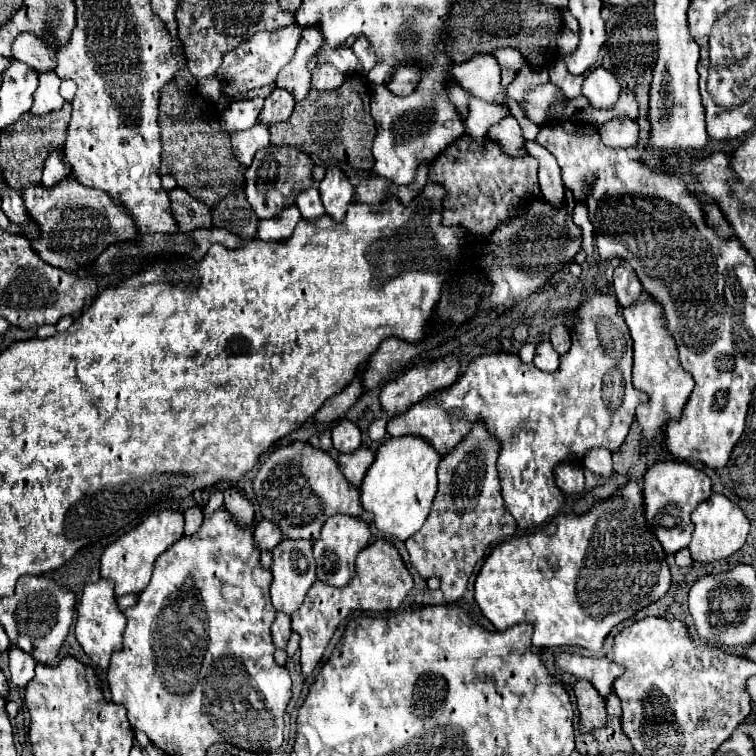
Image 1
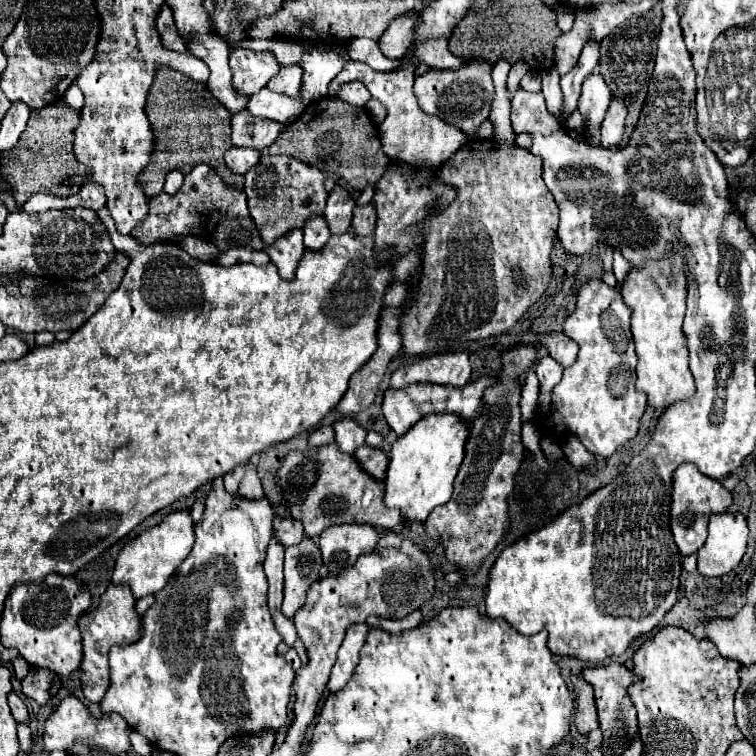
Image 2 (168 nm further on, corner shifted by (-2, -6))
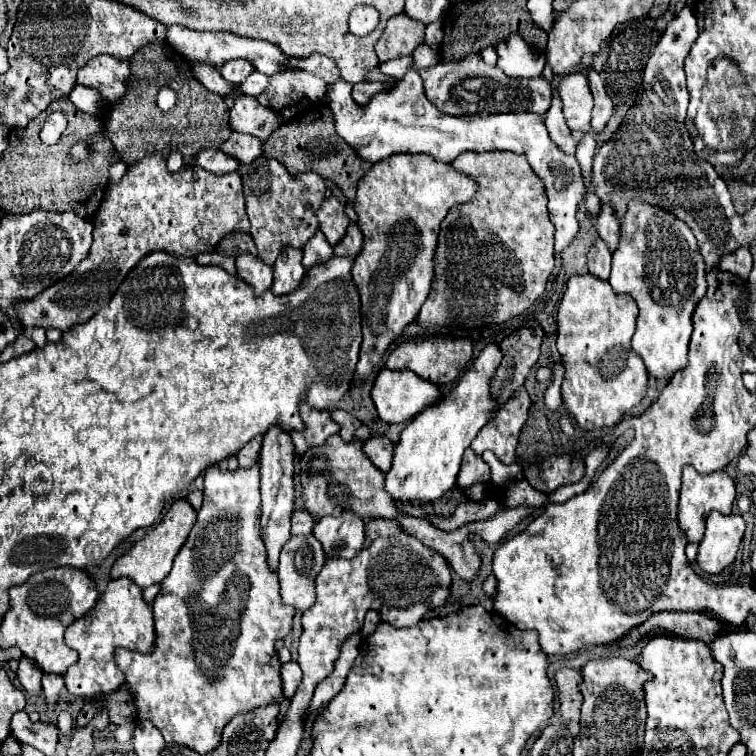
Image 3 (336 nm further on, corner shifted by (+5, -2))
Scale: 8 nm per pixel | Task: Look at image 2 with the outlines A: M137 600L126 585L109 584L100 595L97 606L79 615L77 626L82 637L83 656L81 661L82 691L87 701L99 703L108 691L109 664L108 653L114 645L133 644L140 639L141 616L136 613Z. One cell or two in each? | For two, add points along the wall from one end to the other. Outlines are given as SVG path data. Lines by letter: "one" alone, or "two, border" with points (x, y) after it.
A: one

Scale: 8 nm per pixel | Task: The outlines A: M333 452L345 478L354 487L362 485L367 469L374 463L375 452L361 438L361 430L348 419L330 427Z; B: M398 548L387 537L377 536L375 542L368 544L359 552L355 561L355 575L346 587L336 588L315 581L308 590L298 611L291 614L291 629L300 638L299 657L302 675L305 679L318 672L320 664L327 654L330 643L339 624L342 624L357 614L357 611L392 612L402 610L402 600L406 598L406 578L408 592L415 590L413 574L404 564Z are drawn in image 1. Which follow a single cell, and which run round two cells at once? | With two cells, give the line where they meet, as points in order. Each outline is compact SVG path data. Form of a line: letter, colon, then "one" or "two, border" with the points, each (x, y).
A: two, border (364, 443), (354, 451), (338, 452), (336, 454)
B: one

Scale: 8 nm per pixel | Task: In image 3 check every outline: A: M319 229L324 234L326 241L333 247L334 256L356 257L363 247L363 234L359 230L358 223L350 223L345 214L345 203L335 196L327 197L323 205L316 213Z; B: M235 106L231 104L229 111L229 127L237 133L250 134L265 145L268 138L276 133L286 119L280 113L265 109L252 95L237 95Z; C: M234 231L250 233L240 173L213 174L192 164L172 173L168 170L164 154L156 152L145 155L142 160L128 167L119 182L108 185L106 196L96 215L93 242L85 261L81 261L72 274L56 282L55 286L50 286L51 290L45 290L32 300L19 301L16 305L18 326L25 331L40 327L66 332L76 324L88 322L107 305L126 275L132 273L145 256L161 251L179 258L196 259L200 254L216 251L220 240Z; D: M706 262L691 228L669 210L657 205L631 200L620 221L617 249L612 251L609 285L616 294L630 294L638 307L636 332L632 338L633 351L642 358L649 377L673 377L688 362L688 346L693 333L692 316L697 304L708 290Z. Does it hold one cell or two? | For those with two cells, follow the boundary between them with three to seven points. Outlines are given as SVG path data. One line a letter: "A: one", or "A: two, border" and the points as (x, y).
A: two, border (350, 223), (346, 227), (343, 237), (334, 247)
B: one
C: one
D: one

